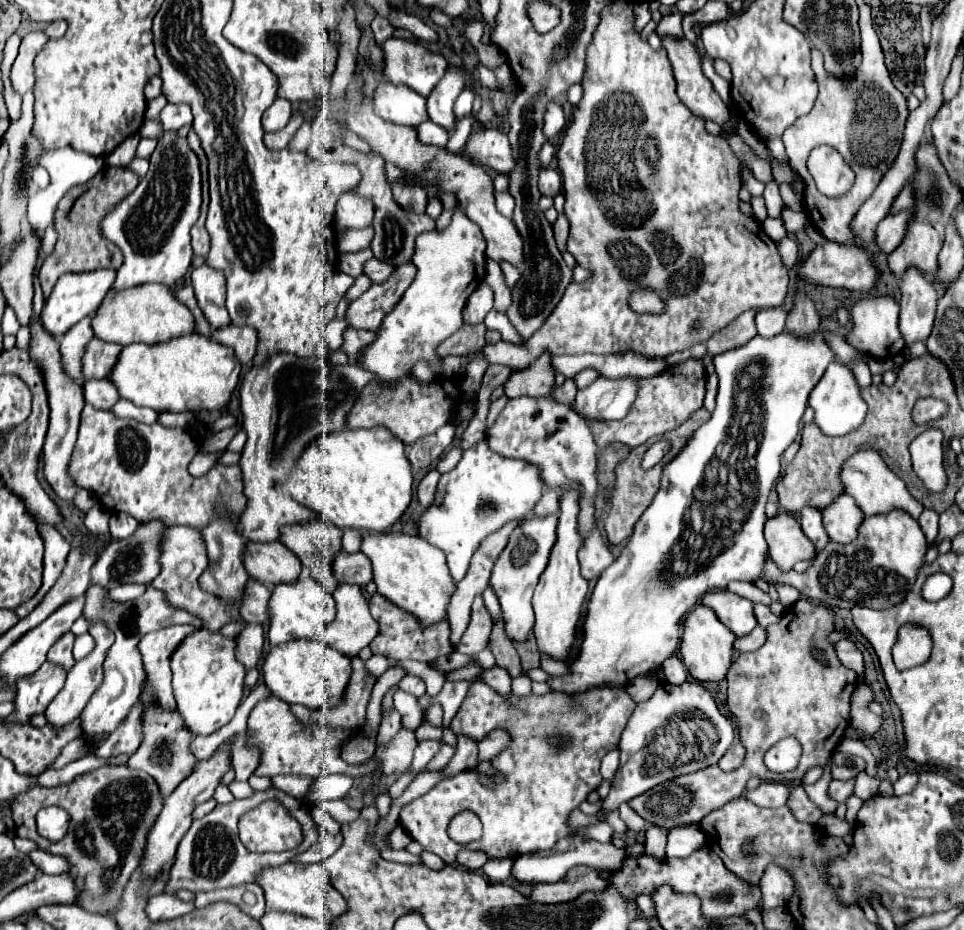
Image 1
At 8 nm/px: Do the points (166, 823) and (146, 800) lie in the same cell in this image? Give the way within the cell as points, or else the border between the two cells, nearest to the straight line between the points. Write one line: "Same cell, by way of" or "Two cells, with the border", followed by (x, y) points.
Two cells, with the border (142, 861), (143, 854), (147, 846), (147, 836), (149, 835), (150, 829), (153, 827), (155, 820), (158, 818), (159, 812), (162, 812), (164, 799)

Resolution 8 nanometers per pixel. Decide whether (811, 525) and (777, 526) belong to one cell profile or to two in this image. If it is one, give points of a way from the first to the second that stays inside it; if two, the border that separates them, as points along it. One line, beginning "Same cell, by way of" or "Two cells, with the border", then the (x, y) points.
Two cells, with the border (798, 515), (798, 520), (800, 522), (804, 535), (806, 535), (806, 537), (813, 543), (815, 549), (815, 556)

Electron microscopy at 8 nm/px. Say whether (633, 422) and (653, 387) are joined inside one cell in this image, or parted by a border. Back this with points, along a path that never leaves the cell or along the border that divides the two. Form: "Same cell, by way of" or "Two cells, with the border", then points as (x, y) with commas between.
Same cell, by way of (650, 408)

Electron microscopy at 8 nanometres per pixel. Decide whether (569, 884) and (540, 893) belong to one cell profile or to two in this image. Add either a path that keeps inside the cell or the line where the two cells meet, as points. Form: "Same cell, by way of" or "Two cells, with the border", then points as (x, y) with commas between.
Same cell, by way of (555, 888)

